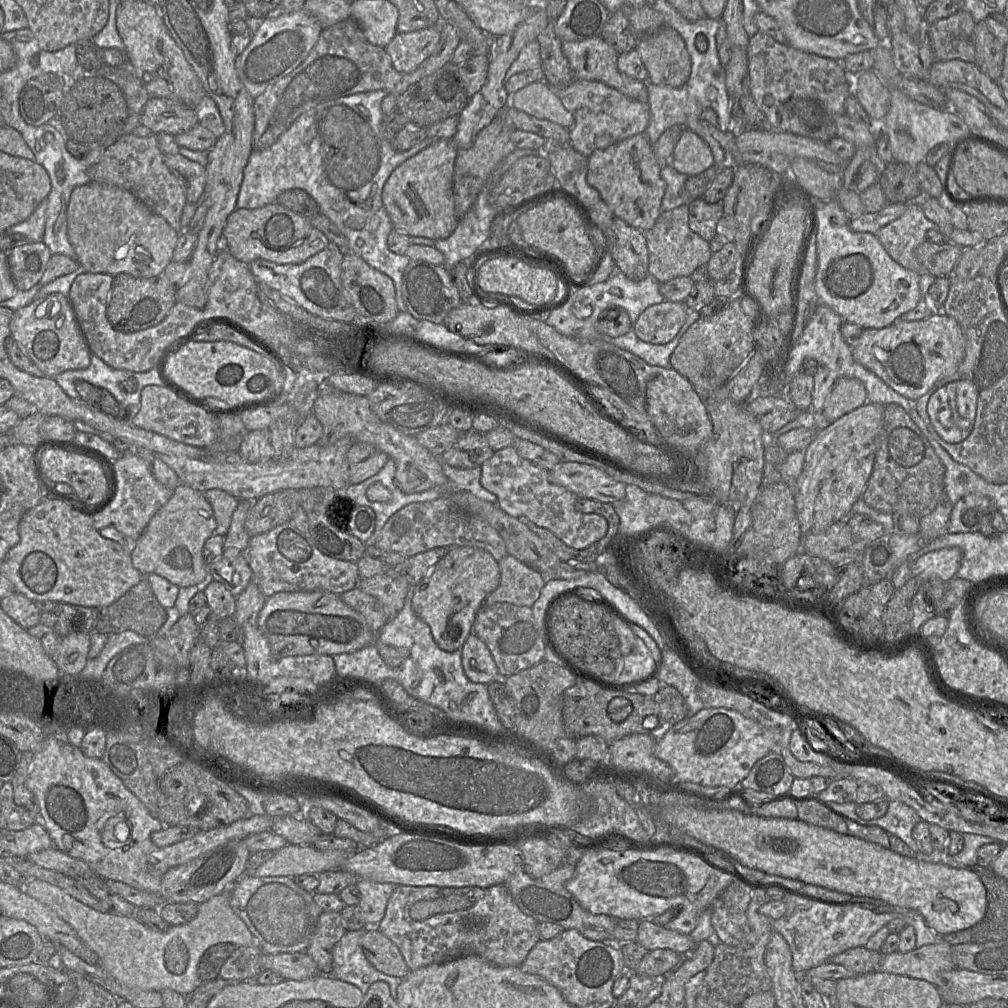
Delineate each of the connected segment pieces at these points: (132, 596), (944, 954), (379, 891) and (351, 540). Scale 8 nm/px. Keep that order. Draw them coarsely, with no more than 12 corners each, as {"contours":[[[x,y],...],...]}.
{"contours":[[[143,576],[99,608],[94,630],[153,637],[166,609]],[[934,944],[881,959],[882,972],[939,985],[955,968],[951,945]],[[358,879],[366,927],[378,928],[396,886]],[[332,488],[280,490],[252,502],[250,538],[308,517],[311,540],[334,559],[357,562],[366,545],[337,523]]]}

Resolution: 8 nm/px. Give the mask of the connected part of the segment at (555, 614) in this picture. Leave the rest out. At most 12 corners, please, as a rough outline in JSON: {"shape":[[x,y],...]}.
{"shape":[[580,597],[552,607],[555,645],[598,676],[623,658],[604,607]]}

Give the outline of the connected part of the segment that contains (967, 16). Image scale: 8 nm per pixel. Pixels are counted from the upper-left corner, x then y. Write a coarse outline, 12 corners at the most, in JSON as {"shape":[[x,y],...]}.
{"shape":[[964,8],[930,24],[935,60],[974,63],[975,24]]}

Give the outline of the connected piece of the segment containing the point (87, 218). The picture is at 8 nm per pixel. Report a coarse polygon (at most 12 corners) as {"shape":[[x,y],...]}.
{"shape":[[73,189],[67,234],[87,272],[151,278],[179,232],[130,191]]}

